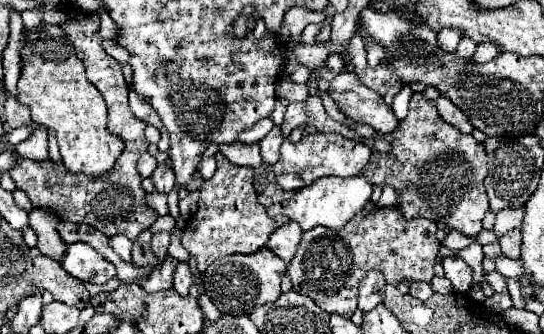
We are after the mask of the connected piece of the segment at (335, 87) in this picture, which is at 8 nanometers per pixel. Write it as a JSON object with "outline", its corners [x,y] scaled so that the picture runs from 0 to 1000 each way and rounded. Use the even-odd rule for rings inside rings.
{"outline":[[[629,213],[618,225],[603,266],[618,320],[632,338],[632,350],[673,368],[695,398],[721,398],[732,374],[728,344],[706,308],[706,290],[680,260],[673,260],[651,219]]]}

